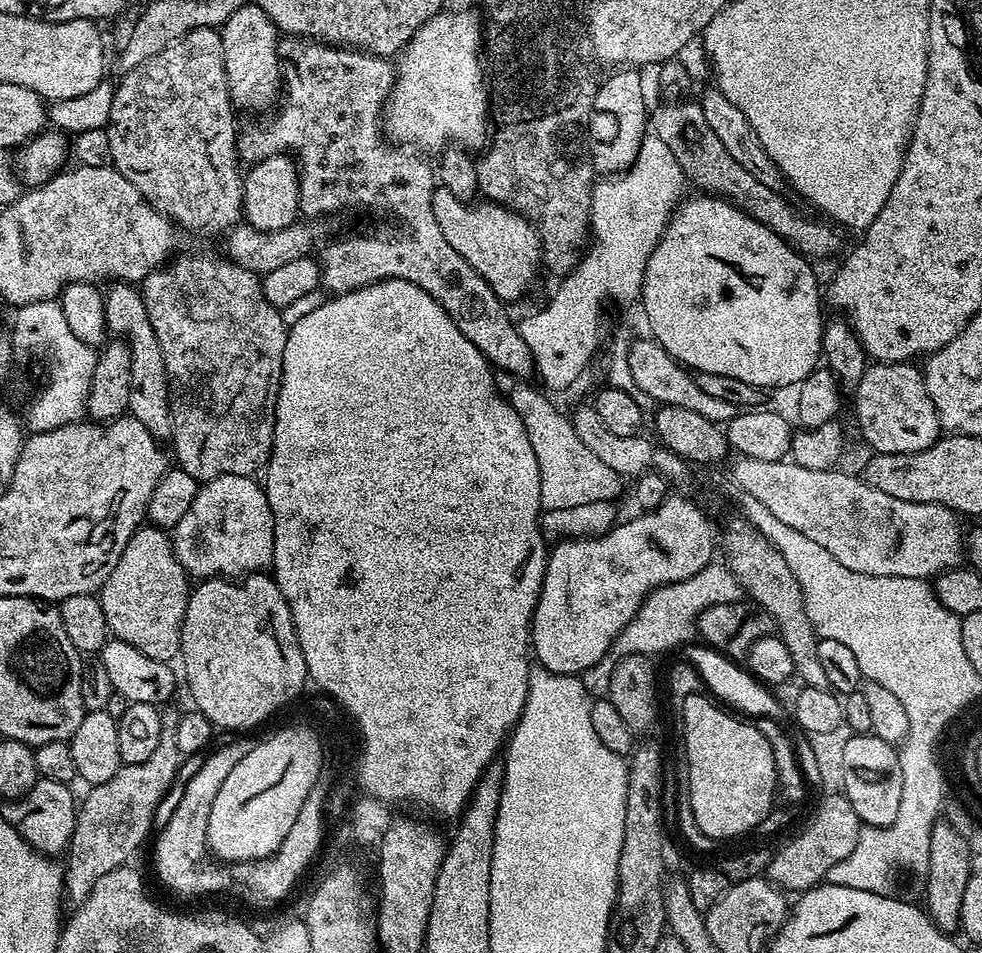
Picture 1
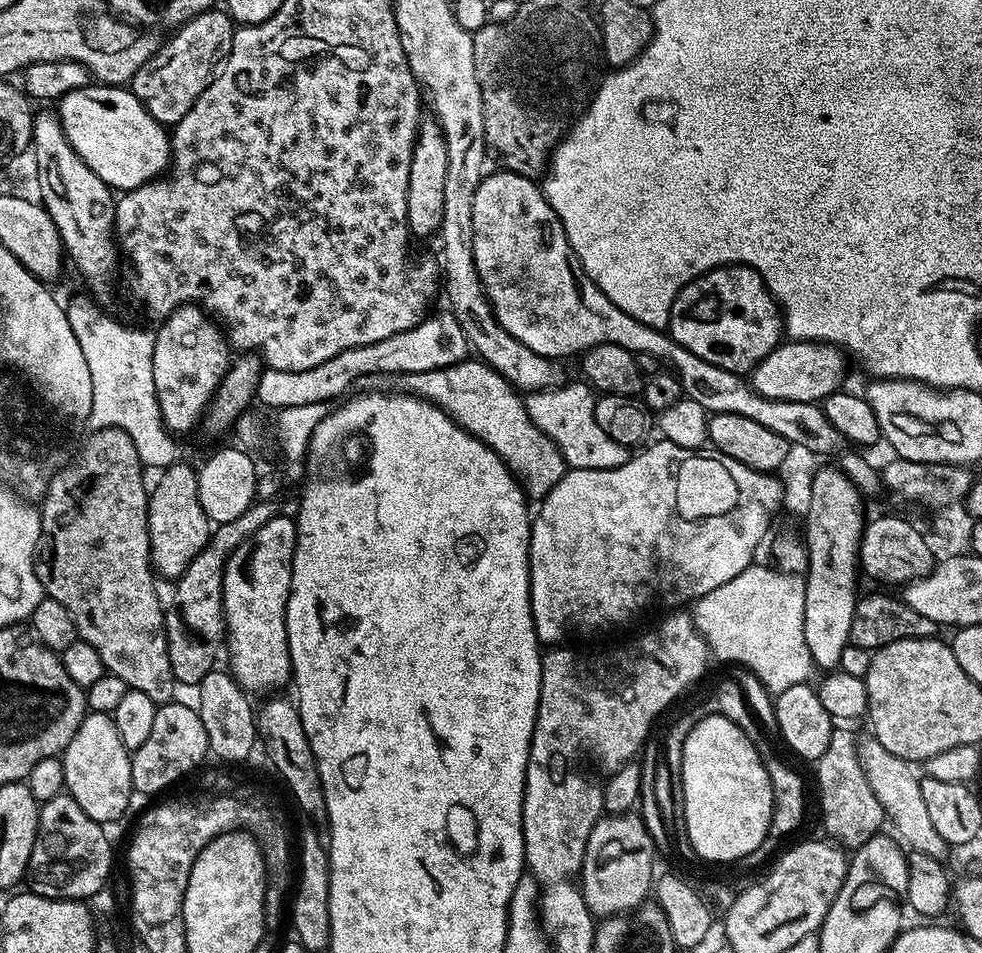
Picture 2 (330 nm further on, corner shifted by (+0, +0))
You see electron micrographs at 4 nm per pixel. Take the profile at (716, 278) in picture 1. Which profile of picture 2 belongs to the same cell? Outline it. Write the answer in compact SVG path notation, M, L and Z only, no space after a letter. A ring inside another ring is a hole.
M725 266L702 273L680 291L672 304L671 312L668 313L667 331L672 339L690 354L727 372L748 374L762 358L766 358L766 354L770 354L777 344L781 343L782 312L764 284L763 278L753 268Z

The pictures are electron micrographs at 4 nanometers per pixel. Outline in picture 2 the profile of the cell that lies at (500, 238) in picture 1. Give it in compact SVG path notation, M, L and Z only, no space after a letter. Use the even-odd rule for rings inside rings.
M499 171L493 176L492 173L485 175L472 203L474 262L480 281L484 283L484 293L492 305L492 313L496 316L496 323L518 342L525 344L535 356L561 358L572 355L576 358L599 344L617 344L633 354L645 352L667 362L676 344L671 335L638 323L633 316L618 310L598 290L593 280L578 275L562 222L548 204L548 198L536 184L537 181L516 172Z

